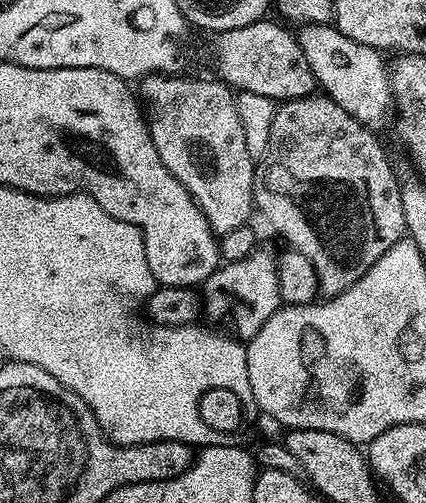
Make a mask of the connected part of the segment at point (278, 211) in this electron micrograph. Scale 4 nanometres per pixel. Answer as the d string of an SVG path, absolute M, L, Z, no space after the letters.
M314 92L308 98L296 98L278 105L275 116L271 120L271 136L267 140L267 148L253 171L253 205L256 213L262 214L269 221L270 228L275 233L282 234L289 241L286 243L292 249L303 252L303 256L307 256L307 260L311 260L317 277L317 289L325 298L334 298L337 294L347 292L347 288L351 288L351 284L355 284L359 280L359 276L363 276L367 272L367 268L371 268L371 264L375 264L375 260L379 260L379 256L383 256L383 252L387 252L387 248L391 248L391 244L395 244L407 234L403 216L403 200L401 199L401 182L399 177L397 178L396 172L393 171L393 166L389 163L389 158L385 155L380 140L373 134L376 133L355 116L351 116L351 112L343 112L343 108L339 108L339 104L335 104L335 100L326 98L324 93Z

